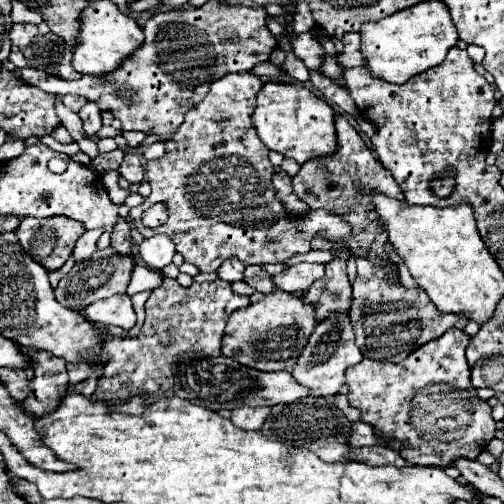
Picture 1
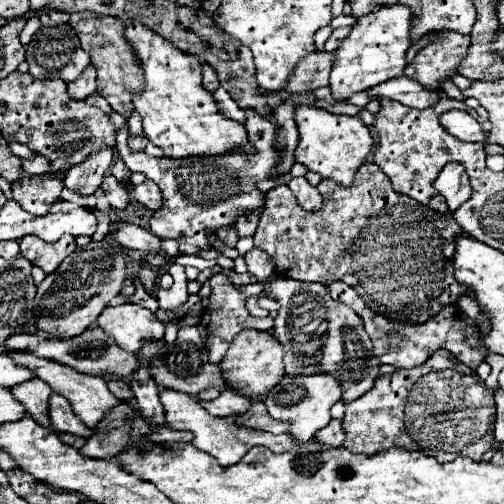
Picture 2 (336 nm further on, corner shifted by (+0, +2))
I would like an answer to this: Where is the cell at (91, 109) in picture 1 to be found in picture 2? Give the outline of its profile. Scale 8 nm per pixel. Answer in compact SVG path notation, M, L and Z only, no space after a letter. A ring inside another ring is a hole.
M101 149L99 153L91 155L85 163L69 169L65 177L65 187L79 195L93 195L101 187L101 181L109 171L111 161L113 161L113 151Z

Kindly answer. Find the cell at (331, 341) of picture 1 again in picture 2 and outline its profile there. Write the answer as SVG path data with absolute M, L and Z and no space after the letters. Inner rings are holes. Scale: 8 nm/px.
M309 375L309 377L283 377L279 385L275 385L265 397L267 411L273 419L287 421L289 435L297 443L307 443L315 437L315 433L331 421L329 409L341 399L341 385L333 375Z

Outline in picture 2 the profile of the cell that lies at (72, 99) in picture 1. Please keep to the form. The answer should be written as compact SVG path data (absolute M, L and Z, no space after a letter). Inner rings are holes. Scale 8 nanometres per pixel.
M89 65L81 73L81 77L77 77L77 81L69 83L69 95L73 99L85 99L91 93L95 93L95 69L93 69L93 65Z

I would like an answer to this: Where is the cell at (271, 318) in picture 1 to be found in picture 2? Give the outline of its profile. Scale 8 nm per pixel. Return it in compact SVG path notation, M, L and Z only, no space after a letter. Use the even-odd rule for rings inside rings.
M245 329L233 339L233 343L231 343L229 351L225 353L223 361L219 363L219 367L223 371L223 379L225 379L227 387L231 387L233 391L239 391L241 395L247 395L251 401L257 401L257 399L265 397L269 393L269 389L273 389L281 381L283 349L271 331L263 333L263 331Z

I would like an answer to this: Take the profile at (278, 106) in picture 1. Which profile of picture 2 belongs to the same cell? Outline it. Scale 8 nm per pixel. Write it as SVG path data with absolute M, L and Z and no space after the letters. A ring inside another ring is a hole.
M299 105L295 111L295 121L299 127L299 145L297 145L297 163L303 163L309 171L315 171L327 179L337 181L339 185L349 187L357 169L365 163L373 147L373 137L369 127L363 125L359 117L333 115L325 109Z

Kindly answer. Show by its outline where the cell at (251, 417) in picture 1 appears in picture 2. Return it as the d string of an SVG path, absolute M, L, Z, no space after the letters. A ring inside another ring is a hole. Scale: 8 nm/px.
M231 389L223 391L217 399L213 401L201 401L201 407L213 413L215 417L229 417L229 415L243 415L251 407L251 399L245 395L239 395Z

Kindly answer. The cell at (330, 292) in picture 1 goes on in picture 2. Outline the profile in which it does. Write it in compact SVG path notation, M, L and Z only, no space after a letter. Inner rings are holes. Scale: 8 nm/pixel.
M277 277L265 291L271 293L281 305L273 335L285 349L285 375L299 377L309 373L333 373L333 377L341 381L343 403L355 401L375 385L381 363L369 361L373 357L373 343L363 329L361 317L347 305L331 299L325 285ZM323 323L327 323L327 331L317 339L319 325Z

